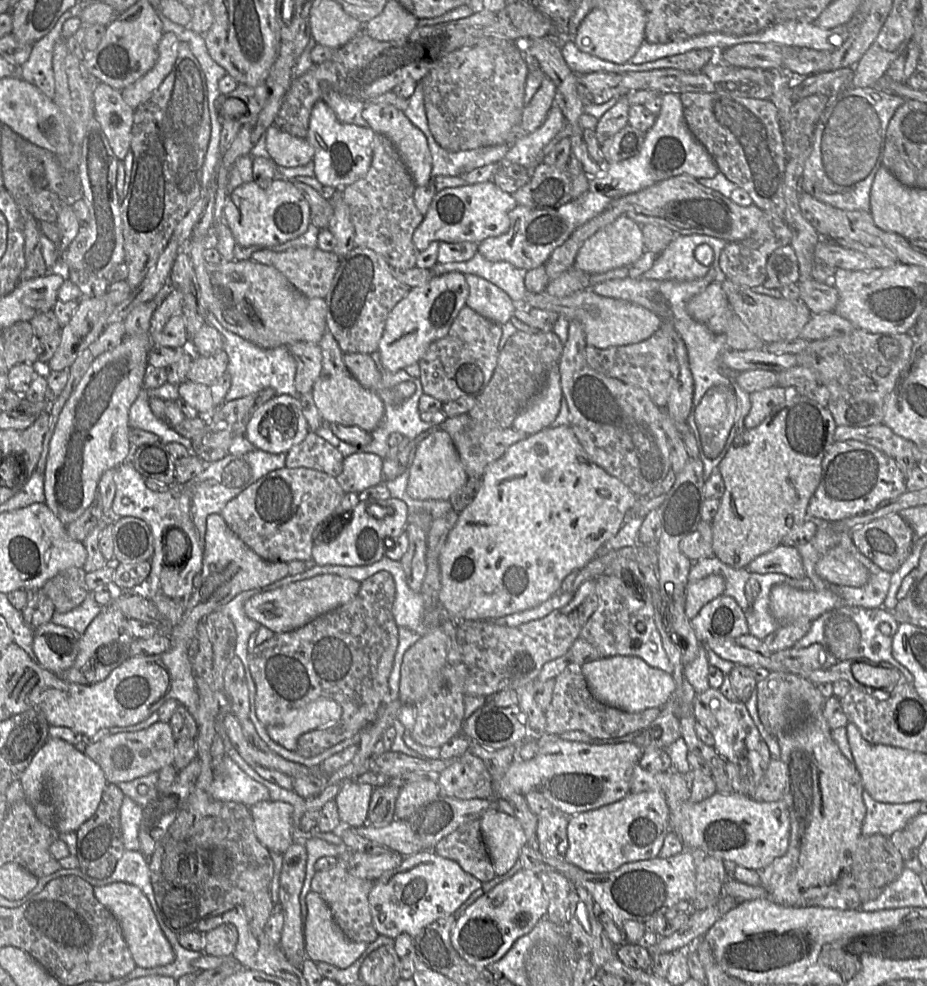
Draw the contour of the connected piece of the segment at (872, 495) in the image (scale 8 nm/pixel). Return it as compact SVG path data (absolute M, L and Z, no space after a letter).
M834 441L822 460L820 483L807 508L809 519L836 523L874 510L881 502L907 491L905 476L896 460L866 443Z

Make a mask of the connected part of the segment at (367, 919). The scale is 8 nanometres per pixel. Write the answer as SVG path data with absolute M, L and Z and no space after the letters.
M347 849L337 857L337 864L332 869L317 871L311 880L311 891L318 893L328 904L335 922L346 937L355 942L372 943L379 935L373 926L368 902L368 895L374 881L355 877L348 872L352 853Z

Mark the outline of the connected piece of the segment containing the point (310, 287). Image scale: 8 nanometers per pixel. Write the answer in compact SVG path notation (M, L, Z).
M298 247L282 252L269 250L256 251L252 254L250 260L275 267L304 295L308 297L325 298L337 271L339 259L334 251L326 252L318 247Z

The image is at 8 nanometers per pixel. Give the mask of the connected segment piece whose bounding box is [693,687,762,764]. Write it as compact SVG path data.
M709 687L704 692L696 694L693 701L693 715L696 721L713 735L713 747L726 762L739 764L743 752L757 751L762 738L744 702L730 701L719 689Z

